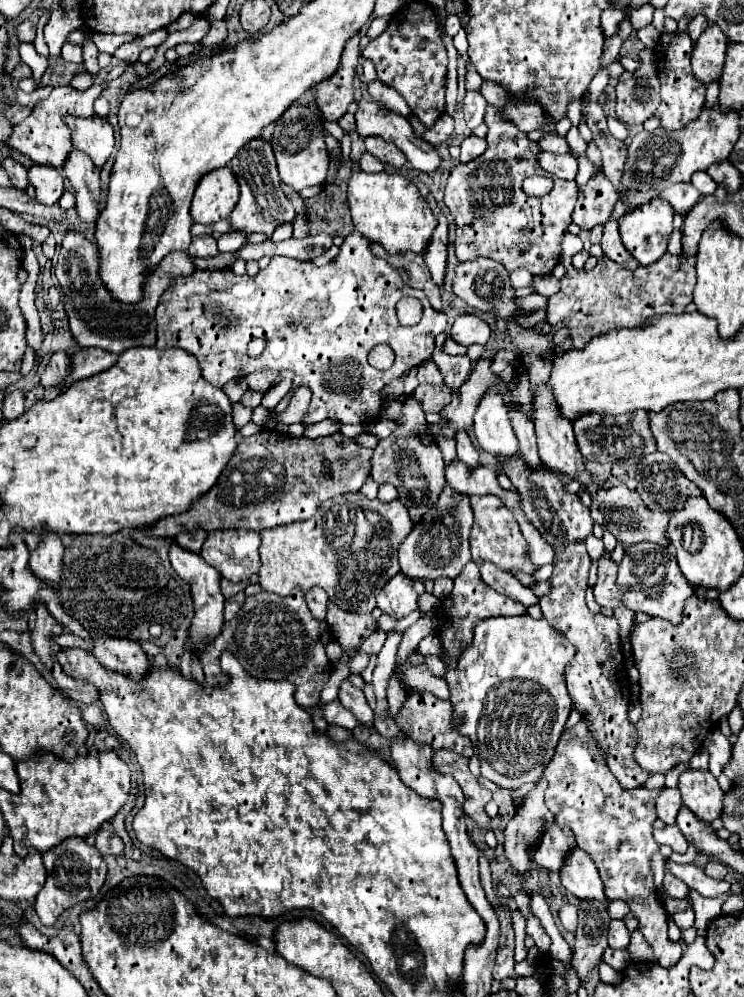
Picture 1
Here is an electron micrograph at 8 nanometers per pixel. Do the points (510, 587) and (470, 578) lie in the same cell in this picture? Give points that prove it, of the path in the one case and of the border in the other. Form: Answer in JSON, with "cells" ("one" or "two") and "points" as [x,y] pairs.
{"cells":"two","points":[[480,567],[482,580],[490,588],[512,600],[521,602],[527,607]]}

